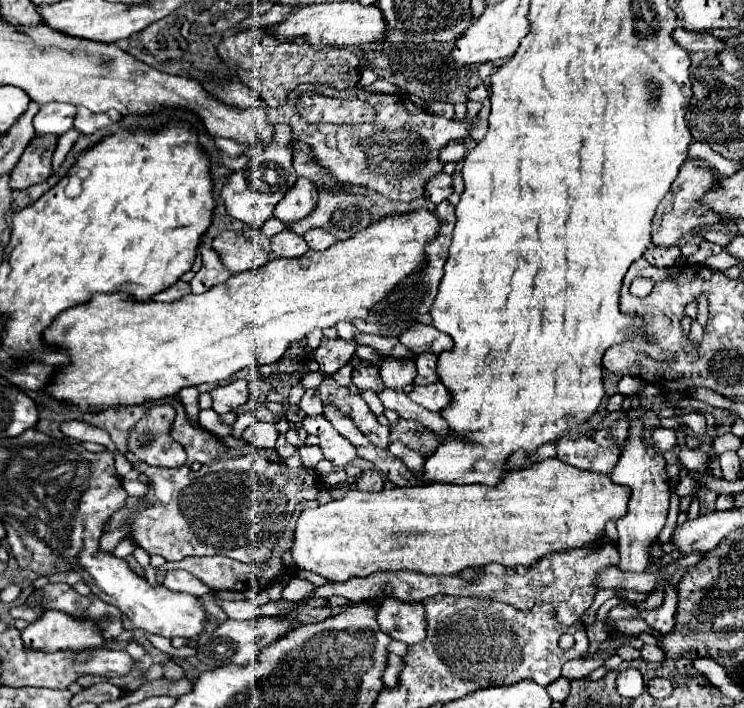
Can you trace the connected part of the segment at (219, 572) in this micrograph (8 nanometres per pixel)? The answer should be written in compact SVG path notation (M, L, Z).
M188 556L180 562L166 562L158 568L160 572L177 569L194 574L204 584L216 590L242 590L246 594L254 594L254 592L260 592L260 586L268 586L268 584L260 584L260 564L244 564L226 556Z

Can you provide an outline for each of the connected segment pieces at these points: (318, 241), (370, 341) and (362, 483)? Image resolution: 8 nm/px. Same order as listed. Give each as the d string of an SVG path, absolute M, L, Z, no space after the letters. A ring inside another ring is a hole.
M320 228L308 230L308 232L304 234L304 240L306 240L306 244L308 244L312 250L326 250L336 242L336 238L334 238L332 234L328 234L326 230L320 230Z
M358 334L354 338L356 344L364 344L364 346L372 346L376 352L384 354L384 356L394 356L394 358L412 358L414 354L400 344L398 338L386 338L386 336L378 336L378 334Z
M364 470L362 476L352 482L352 486L354 486L356 490L372 490L372 492L380 490L382 484L384 484L384 482L382 482L382 478L380 478L380 474L378 474L376 470Z

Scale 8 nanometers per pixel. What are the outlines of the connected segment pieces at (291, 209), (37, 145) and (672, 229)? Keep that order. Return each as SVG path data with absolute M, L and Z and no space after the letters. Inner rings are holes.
M298 178L296 184L286 192L286 196L276 204L274 216L290 226L292 222L298 222L306 218L318 204L318 188L314 182L308 182L308 178Z
M56 134L34 138L30 146L24 150L20 162L14 166L10 174L10 186L22 190L48 178L52 172L52 154L56 150L56 144L58 144Z
M686 160L680 168L678 178L674 180L670 192L662 198L662 202L658 204L656 216L652 220L652 244L654 246L678 246L680 240L692 232L694 228L702 228L708 224L718 222L716 212L706 210L698 204L700 194L706 194L706 190L712 188L712 184L716 182L716 172L714 168L710 168L708 162L702 160Z

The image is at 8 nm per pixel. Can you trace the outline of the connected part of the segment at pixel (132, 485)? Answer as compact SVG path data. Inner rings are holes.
M124 480L124 490L130 494L130 496L140 496L140 494L146 494L148 492L148 484L140 482L140 480Z

